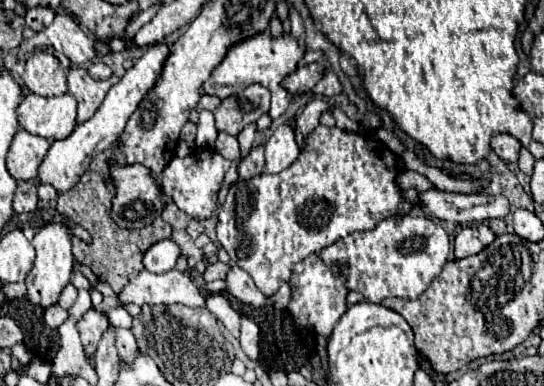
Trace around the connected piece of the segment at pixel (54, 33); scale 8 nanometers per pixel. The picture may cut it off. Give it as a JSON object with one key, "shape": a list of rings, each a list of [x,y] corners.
{"shape":[[[56,16],[42,34],[23,40],[19,46],[19,57],[34,50],[36,46],[52,46],[64,52],[72,64],[84,64],[96,56],[94,40],[90,40],[70,16]]]}

